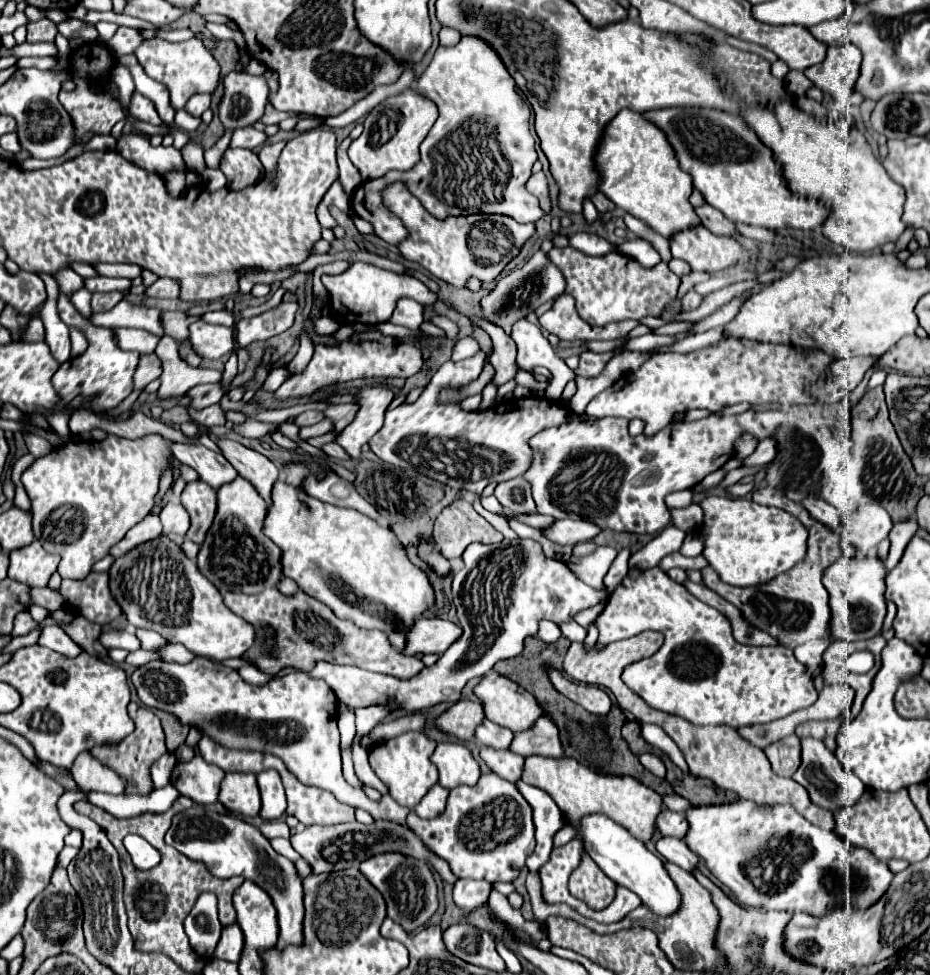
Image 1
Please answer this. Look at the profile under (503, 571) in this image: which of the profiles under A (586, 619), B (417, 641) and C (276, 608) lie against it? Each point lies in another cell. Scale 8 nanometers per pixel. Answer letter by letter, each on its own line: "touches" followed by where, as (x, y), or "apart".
A: touches (586, 609)
B: touches (457, 640)
C: touches (364, 669)

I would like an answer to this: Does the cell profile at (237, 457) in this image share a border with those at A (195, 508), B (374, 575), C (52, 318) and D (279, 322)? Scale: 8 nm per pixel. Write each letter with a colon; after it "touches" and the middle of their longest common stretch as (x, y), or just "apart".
A: apart
B: touches (271, 492)
C: apart
D: apart

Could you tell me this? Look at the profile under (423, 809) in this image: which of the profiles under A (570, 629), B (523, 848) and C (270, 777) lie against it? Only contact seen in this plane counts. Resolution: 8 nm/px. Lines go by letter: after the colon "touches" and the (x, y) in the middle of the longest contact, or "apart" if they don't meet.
A: apart
B: touches (434, 817)
C: apart

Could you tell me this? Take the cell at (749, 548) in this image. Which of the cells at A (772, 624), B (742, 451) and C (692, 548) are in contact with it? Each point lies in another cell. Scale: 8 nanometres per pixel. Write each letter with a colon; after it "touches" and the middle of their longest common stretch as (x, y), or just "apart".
A: touches (780, 573)
B: apart
C: touches (702, 541)

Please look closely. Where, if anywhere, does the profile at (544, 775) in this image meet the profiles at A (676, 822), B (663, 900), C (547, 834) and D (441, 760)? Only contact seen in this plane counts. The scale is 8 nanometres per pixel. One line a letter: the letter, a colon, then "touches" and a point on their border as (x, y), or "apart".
A: touches (658, 815)
B: touches (615, 823)
C: touches (549, 795)
D: apart

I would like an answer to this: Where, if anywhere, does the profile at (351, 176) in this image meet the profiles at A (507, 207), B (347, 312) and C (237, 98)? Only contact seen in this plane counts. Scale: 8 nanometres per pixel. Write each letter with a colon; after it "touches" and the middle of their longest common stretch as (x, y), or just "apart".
A: touches (355, 189)
B: apart
C: apart

